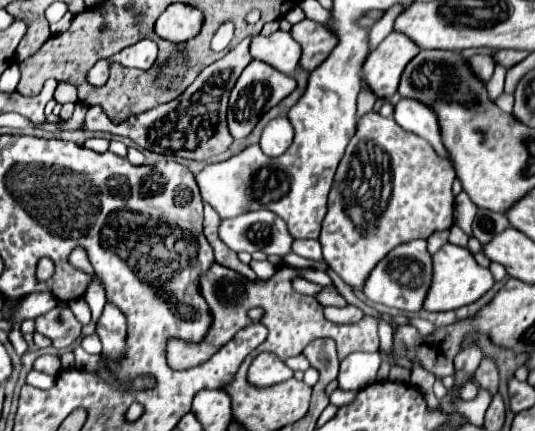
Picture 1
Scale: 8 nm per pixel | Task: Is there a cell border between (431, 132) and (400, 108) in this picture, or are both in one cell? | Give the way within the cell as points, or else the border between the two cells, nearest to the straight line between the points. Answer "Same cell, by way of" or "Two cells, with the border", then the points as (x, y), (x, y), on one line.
Same cell, by way of (415, 124)

